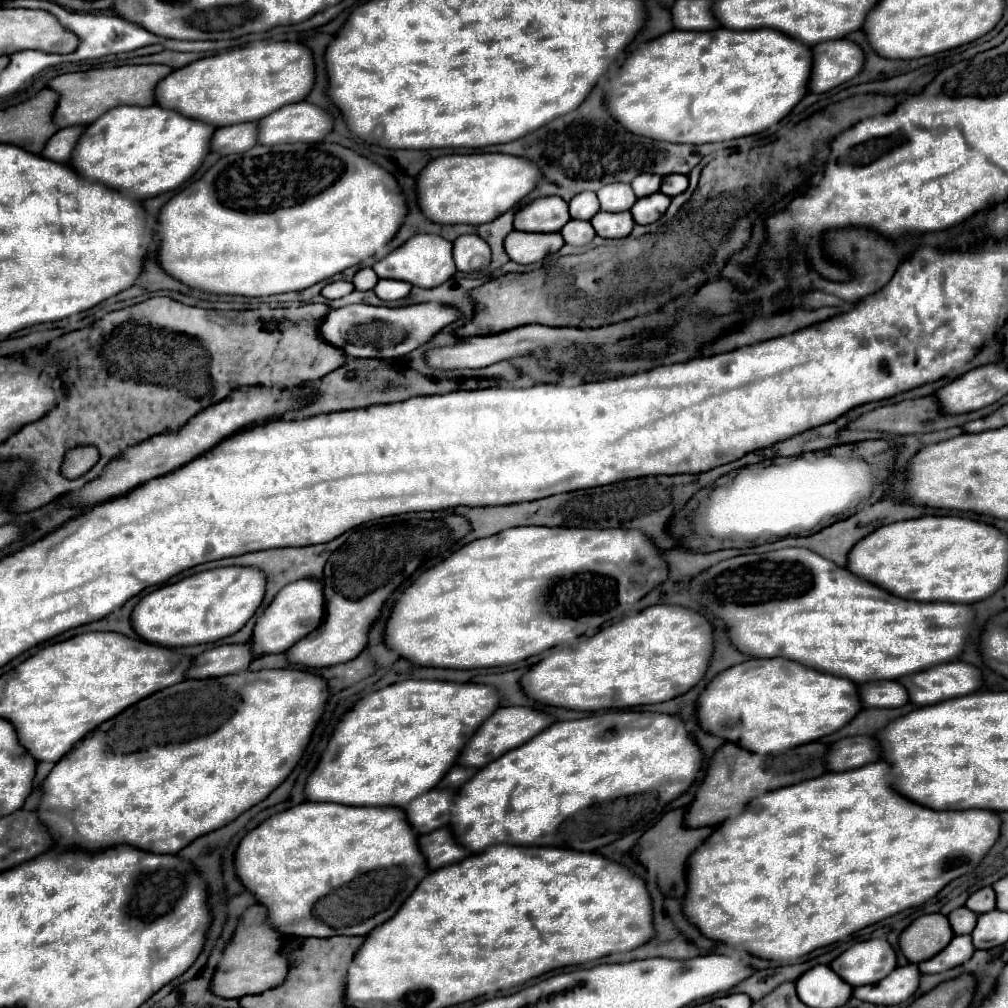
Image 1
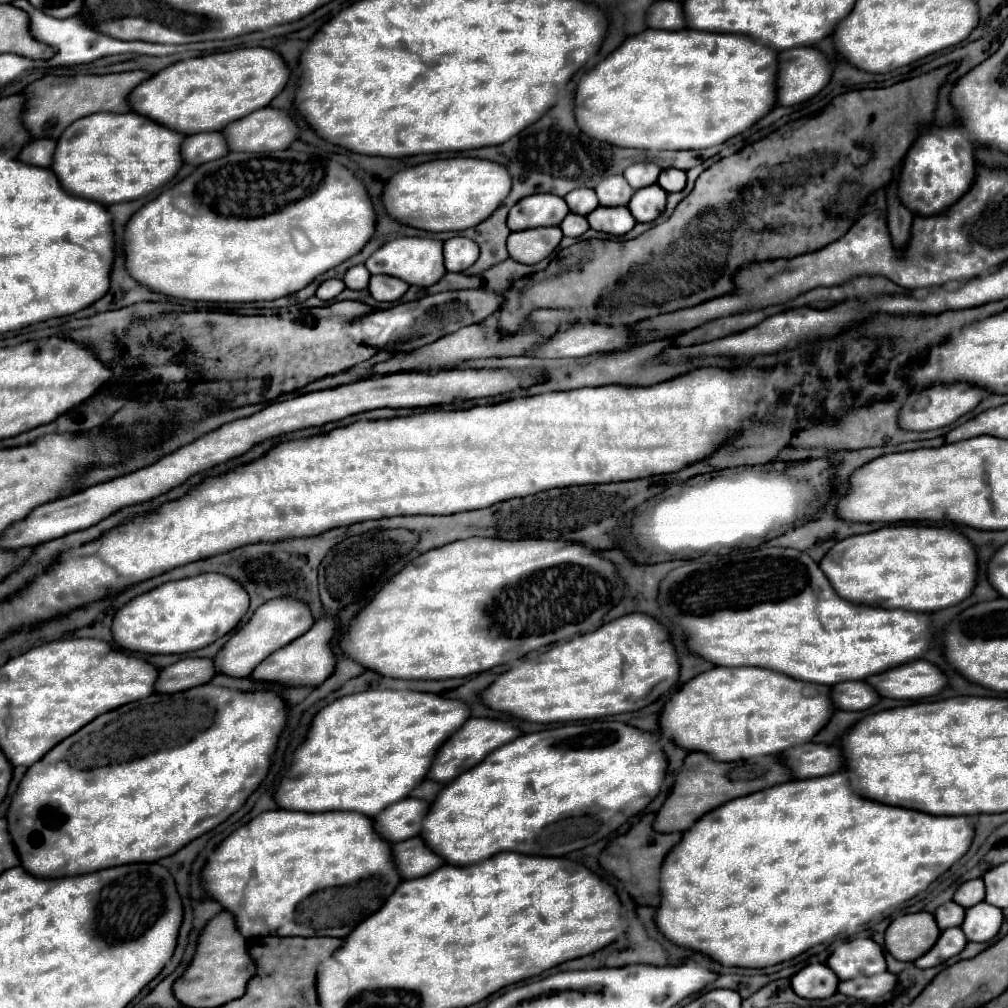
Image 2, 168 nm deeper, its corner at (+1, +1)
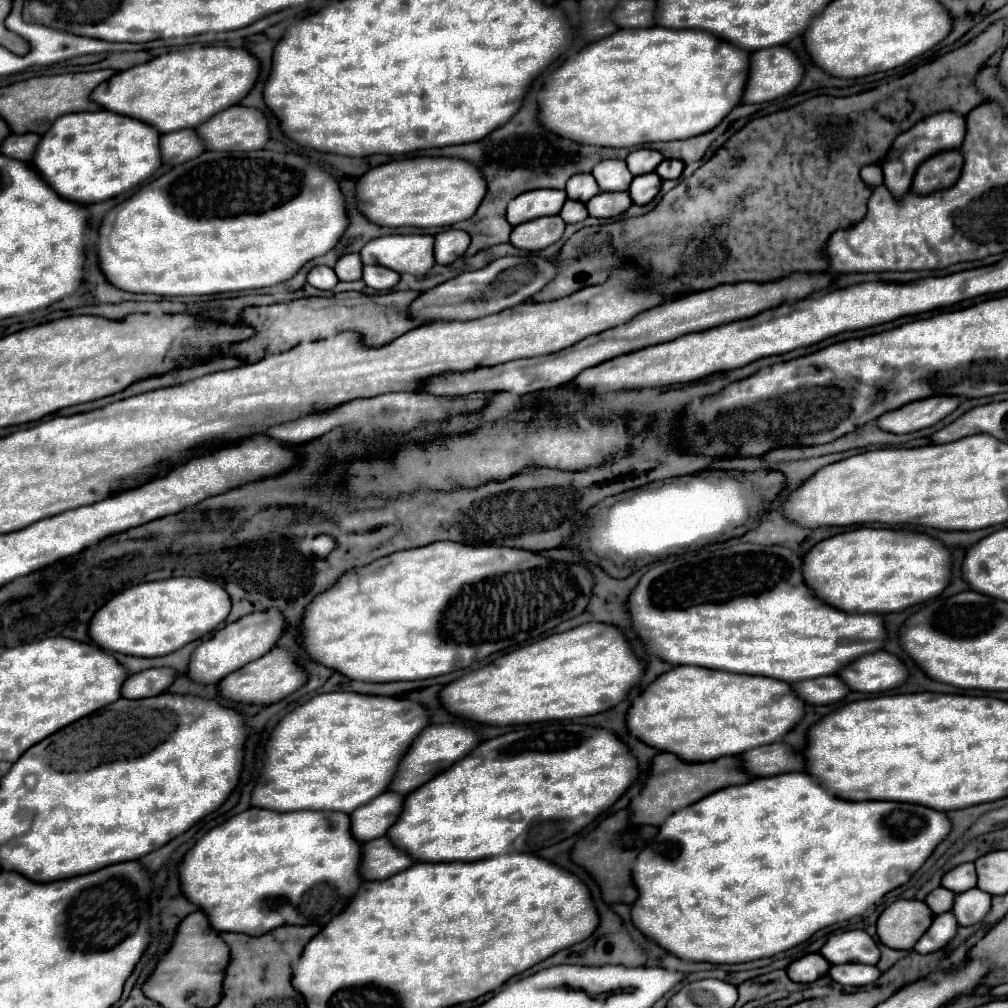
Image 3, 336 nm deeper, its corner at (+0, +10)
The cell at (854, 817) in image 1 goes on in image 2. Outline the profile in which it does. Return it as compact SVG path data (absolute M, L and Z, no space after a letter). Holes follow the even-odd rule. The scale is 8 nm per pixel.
M846 771L816 777L816 779L802 779L802 781L796 779L790 783L774 785L770 789L724 803L722 807L706 813L684 833L680 845L676 845L662 863L662 875L660 875L662 903L656 911L656 925L664 933L664 937L674 941L676 945L694 949L694 951L702 951L722 965L770 967L770 965L788 961L828 939L848 939L848 937L856 935L860 925L868 923L876 915L916 897L932 881L936 881L944 871L948 871L956 861L960 861L966 855L966 851L970 849L970 845L974 841L974 835L976 835L974 823L966 815L938 817L938 815L928 815L928 813L912 811L912 809L904 809L904 807L892 807L892 805L884 805L884 803L866 799L866 797L860 797L854 791L852 777Z

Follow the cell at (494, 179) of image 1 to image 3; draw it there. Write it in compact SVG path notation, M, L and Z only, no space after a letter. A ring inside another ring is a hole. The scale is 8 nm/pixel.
M405 158L365 172L355 188L359 212L377 226L387 228L443 228L467 220L483 200L483 176L461 158Z

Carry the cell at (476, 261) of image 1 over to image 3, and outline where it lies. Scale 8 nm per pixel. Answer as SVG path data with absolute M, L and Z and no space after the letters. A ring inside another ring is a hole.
M445 230L435 234L435 262L437 264L453 264L457 258L465 254L471 238L463 230Z

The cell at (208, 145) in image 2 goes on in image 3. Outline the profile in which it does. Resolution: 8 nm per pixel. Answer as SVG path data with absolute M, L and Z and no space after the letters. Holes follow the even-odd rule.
M191 128L179 130L179 132L169 132L159 136L159 150L161 150L161 160L167 166L177 166L187 160L193 160L195 156L203 154L203 142L195 136Z

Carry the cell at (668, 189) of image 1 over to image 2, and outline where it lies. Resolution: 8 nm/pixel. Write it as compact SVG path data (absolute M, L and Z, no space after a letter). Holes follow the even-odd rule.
M664 169L658 177L658 185L662 189L666 189L668 193L676 193L682 191L686 185L686 173L680 169Z

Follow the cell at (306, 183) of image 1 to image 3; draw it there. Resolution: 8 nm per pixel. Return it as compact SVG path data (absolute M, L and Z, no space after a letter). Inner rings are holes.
M269 150L203 152L111 208L103 216L95 250L105 280L119 290L157 296L205 296L255 290L289 280L305 262L327 254L339 242L347 224L343 194L335 178L305 156Z

